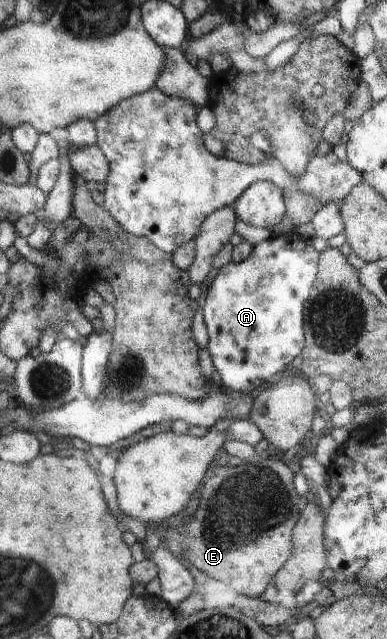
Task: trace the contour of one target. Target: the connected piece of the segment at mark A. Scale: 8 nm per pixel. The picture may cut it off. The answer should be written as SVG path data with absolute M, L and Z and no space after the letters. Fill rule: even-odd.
M284 234L273 235L253 246L252 254L236 263L231 260L222 268L206 290L207 297L201 306L207 328L208 352L214 368L220 374L222 387L233 392L247 393L254 388L263 388L274 376L282 374L286 366L304 348L302 310L312 290L312 282L318 272L318 252L310 242L302 238L286 238Z

